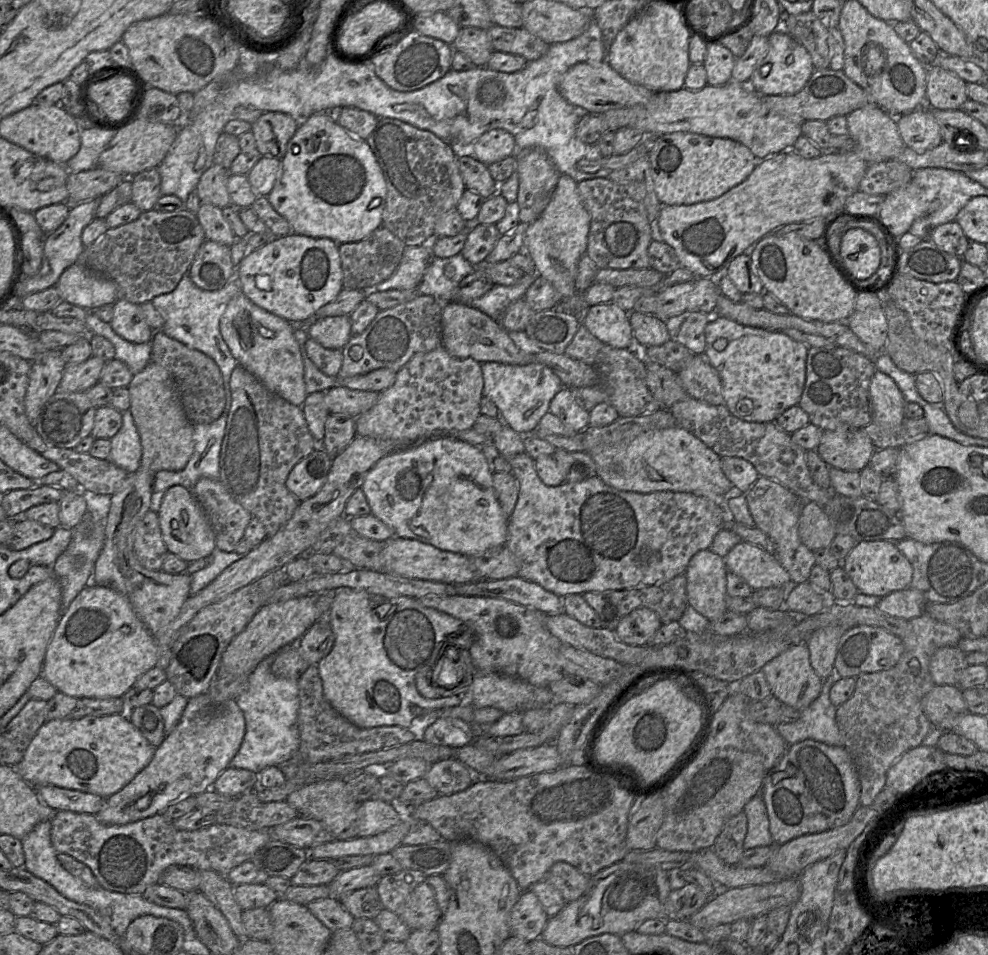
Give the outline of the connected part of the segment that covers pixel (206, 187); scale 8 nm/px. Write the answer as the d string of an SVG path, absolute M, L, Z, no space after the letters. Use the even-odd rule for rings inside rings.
M213 164L206 170L196 187L201 203L211 204L220 209L231 205L227 190L229 172L218 164Z

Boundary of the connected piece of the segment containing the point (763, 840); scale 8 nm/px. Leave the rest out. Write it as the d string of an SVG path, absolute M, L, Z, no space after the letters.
M761 793L756 794L743 808L747 817L747 833L744 850L755 847L772 846L774 843L769 830L769 818Z

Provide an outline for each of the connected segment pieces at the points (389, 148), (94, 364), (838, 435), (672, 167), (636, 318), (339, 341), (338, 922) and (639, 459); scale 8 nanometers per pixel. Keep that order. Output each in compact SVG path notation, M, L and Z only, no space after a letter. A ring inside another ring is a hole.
M379 118L376 128L366 142L382 169L387 187L382 227L397 236L405 246L417 247L426 239L434 239L434 227L437 220L456 208L465 190L454 147L429 131L418 129L393 118Z
M96 356L78 364L69 364L64 372L57 391L86 392L95 385L106 362Z
M840 426L836 430L824 430L815 450L830 467L860 472L869 465L873 453L877 449L863 428Z
M674 132L670 134L663 134L660 136L653 136L653 137L646 137L646 138L651 138L649 161L652 168L652 178L654 181L654 189L659 201L663 206L691 205L691 204L706 202L706 201L719 198L720 196L722 196L723 194L731 190L732 188L736 187L737 185L745 181L752 174L755 168L758 166L759 160L763 160L763 159L756 158L754 154L741 143L727 138L715 138L715 137L710 137L705 135L693 134L690 132Z
M636 311L629 313L629 322L634 337L634 347L659 346L670 340L666 323L655 317Z
M334 316L311 321L306 331L321 346L327 349L342 349L351 337L349 316Z
M332 897L317 899L307 904L307 907L331 932L353 926L355 918L337 899Z
M678 426L644 432L625 444L593 449L596 449L598 462L597 476L620 491L692 492L719 499L726 499L734 491L733 484L721 469L721 457L691 432ZM614 465L621 465L622 471L615 472Z

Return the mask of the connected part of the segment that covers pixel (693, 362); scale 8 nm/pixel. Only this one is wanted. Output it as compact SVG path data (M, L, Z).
M693 355L677 376L690 397L711 405L725 405L721 379L704 355Z

